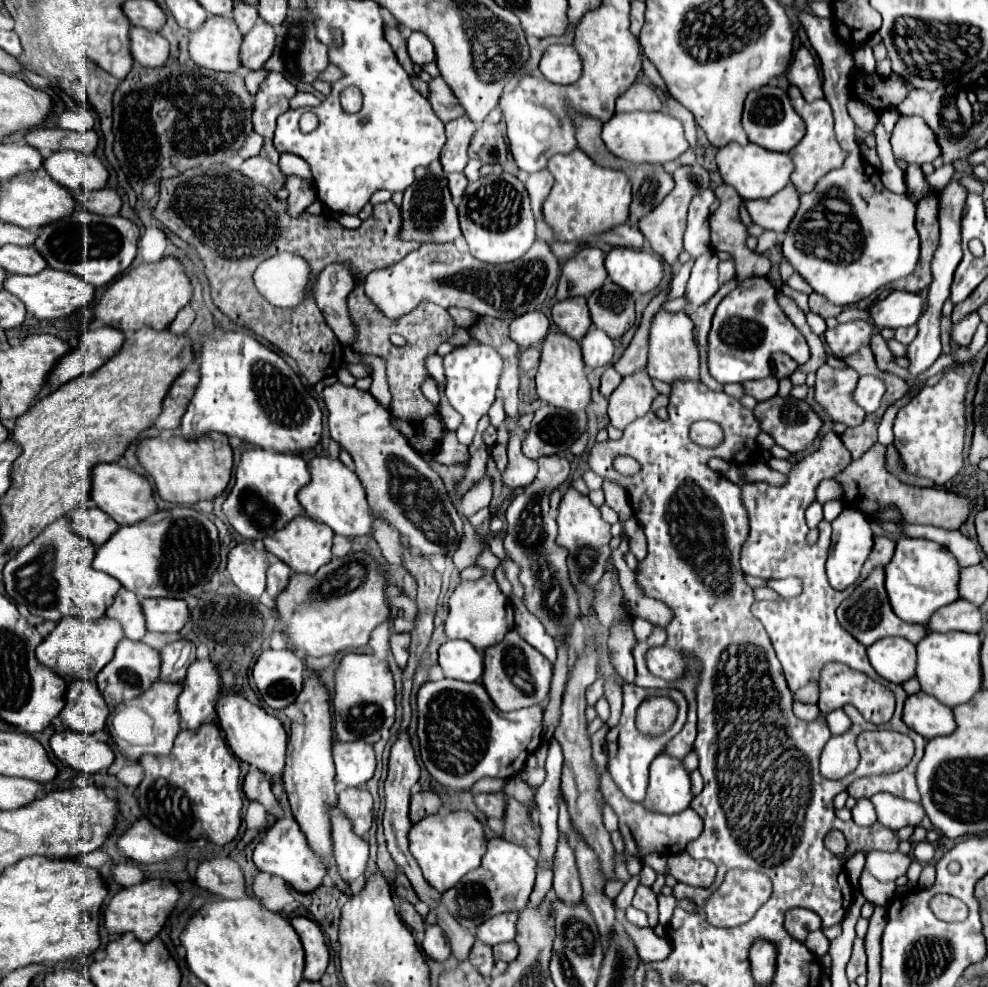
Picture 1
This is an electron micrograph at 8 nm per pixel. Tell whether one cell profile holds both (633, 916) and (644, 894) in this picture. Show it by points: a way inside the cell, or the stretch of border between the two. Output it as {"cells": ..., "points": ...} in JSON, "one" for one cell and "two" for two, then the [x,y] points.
{"cells":"two","points":[[631,905],[635,906],[636,908],[639,908],[641,911],[647,912],[647,915],[651,917]]}

